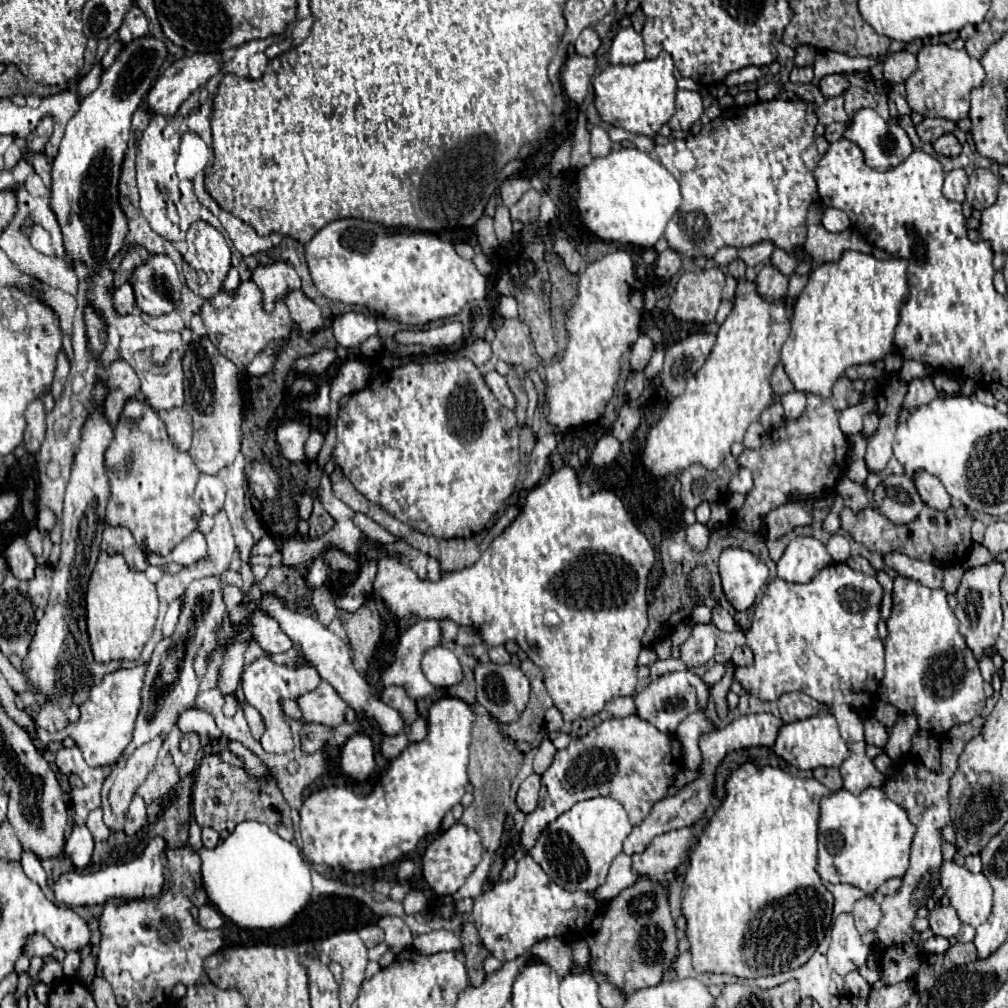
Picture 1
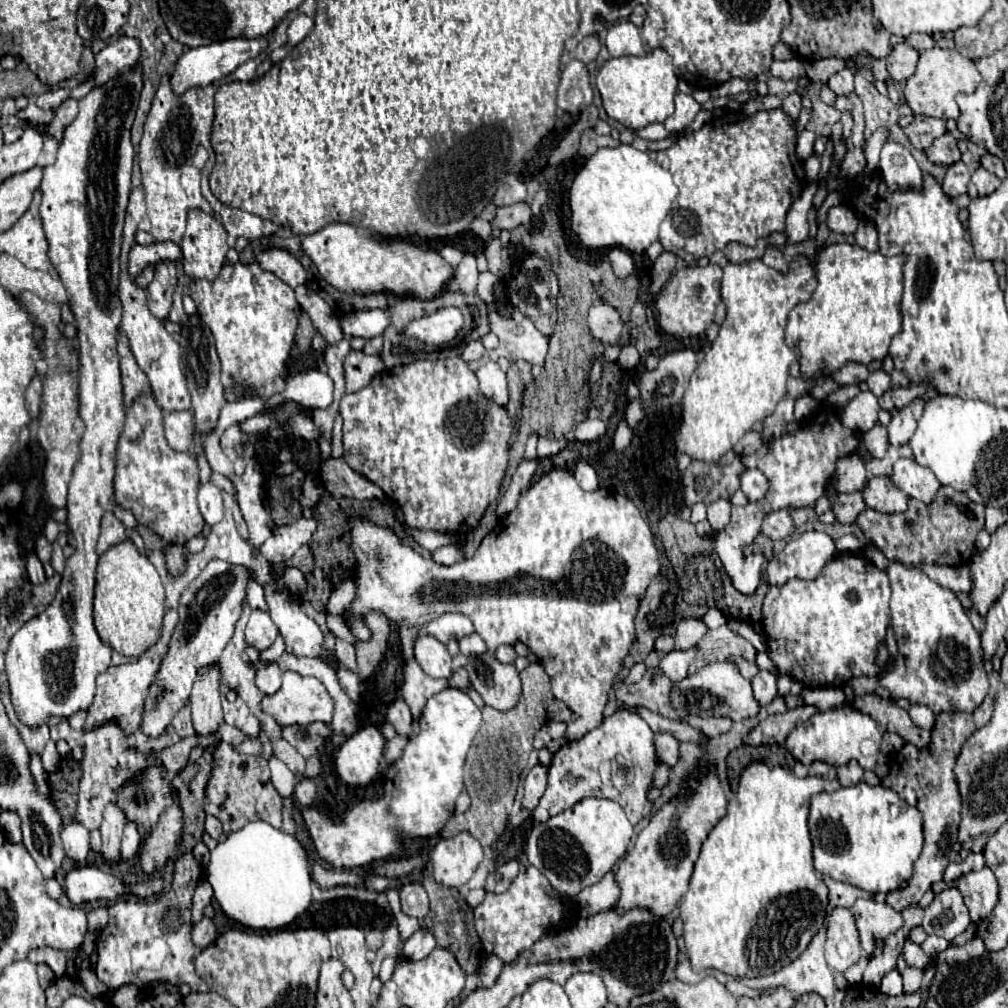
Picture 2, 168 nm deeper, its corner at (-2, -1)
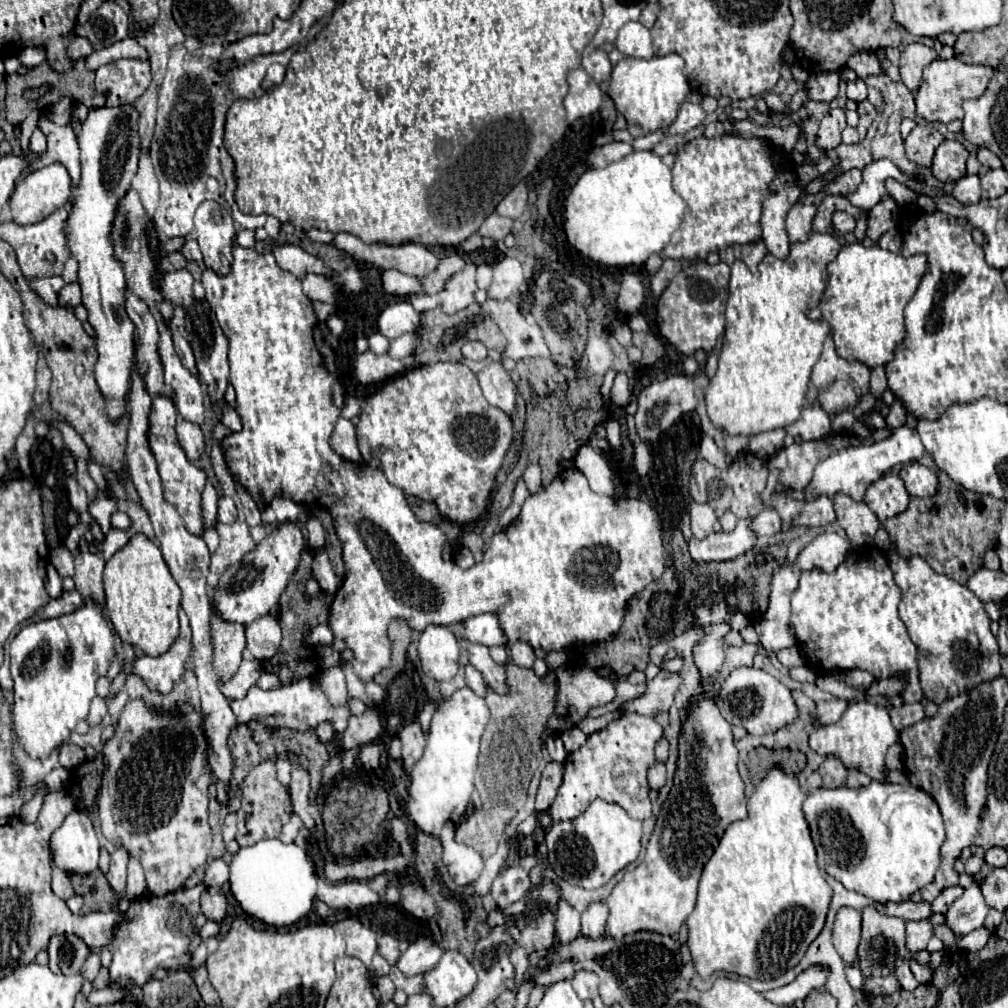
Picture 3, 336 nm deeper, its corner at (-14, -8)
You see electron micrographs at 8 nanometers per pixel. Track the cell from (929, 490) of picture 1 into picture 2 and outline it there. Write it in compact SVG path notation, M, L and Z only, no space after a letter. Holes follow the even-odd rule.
M900 459L894 465L892 481L912 499L924 501L926 505L936 499L936 493L940 489L940 483L936 481L936 475L928 469L918 465L914 459Z

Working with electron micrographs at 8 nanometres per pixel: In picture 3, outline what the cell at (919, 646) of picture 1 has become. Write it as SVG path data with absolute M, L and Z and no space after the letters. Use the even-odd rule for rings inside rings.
M894 548L888 552L890 568L894 572L894 580L902 590L900 600L900 618L904 620L910 640L918 646L918 670L920 670L920 684L924 696L934 700L936 704L944 702L946 698L958 696L960 692L978 686L980 682L988 682L1000 674L1000 650L996 636L990 632L990 618L984 610L984 602L966 586L958 584L956 580L934 572L928 562L920 556L902 558Z

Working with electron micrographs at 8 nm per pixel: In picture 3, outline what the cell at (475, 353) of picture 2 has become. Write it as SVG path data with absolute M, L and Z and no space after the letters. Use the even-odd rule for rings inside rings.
M466 342L462 346L462 356L470 360L484 360L488 356L488 350L482 342Z

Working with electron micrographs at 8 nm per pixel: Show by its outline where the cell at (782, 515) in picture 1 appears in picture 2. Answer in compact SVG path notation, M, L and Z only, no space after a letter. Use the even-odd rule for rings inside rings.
M780 509L780 511L768 513L764 517L764 523L762 523L762 533L766 537L770 537L772 541L790 537L794 533L794 519L792 519L790 511L788 509Z

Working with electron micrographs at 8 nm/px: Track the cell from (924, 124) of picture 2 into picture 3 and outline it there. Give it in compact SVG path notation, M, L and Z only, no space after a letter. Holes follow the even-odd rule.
M918 124L906 138L906 156L918 166L930 166L936 148L944 142L944 136L926 124Z

